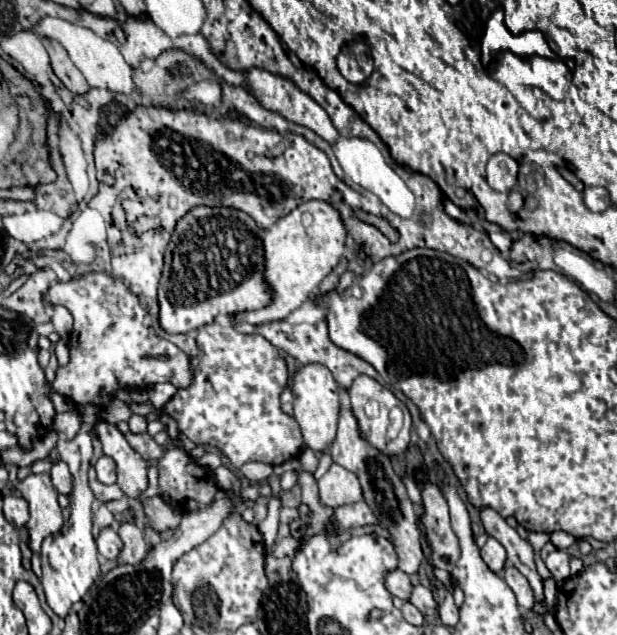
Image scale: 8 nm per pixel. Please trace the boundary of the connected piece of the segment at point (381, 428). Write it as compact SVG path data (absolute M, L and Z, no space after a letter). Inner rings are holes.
M361 375L361 377L357 377L357 379L353 381L353 385L349 387L349 395L351 395L353 415L355 415L357 421L359 421L361 435L363 435L373 447L381 449L383 453L387 453L387 455L391 455L391 457L403 453L403 451L409 447L409 443L411 443L411 439L409 439L411 415L409 415L409 411L407 411L407 407L405 407L389 389L385 389L381 383L377 383L377 381L371 379L369 375ZM391 407L401 407L403 417L405 417L403 429L399 431L399 435L397 435L395 439L389 439L389 435L387 435L387 427L389 427L389 409L391 409Z

